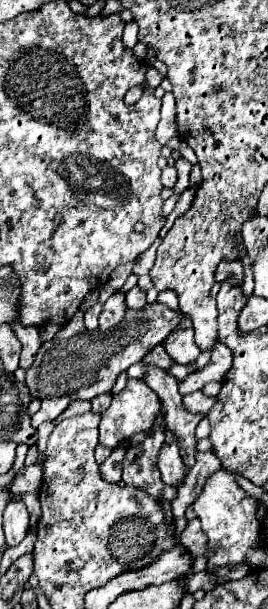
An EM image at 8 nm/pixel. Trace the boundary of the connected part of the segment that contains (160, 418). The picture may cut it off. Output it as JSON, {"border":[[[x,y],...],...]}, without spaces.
{"border":[[[159,411],[153,429],[147,431],[147,439],[137,445],[131,445],[125,451],[123,463],[123,481],[127,485],[141,487],[155,499],[161,499],[163,489],[163,481],[157,469],[157,455],[163,441],[165,441],[165,415],[161,415]]]}

